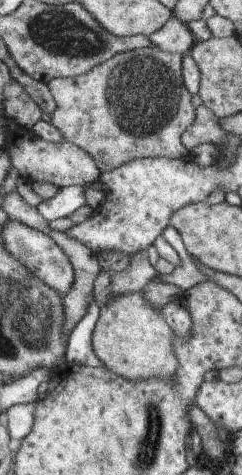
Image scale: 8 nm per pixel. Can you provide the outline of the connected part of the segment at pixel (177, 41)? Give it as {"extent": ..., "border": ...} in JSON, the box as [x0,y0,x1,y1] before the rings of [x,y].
{"extent":[150,16,197,55],"border":[[[177,16],[168,20],[168,23],[160,31],[152,34],[150,37],[154,42],[154,46],[158,49],[182,55],[191,52],[197,43],[191,30],[187,28],[187,23],[184,23]]]}

